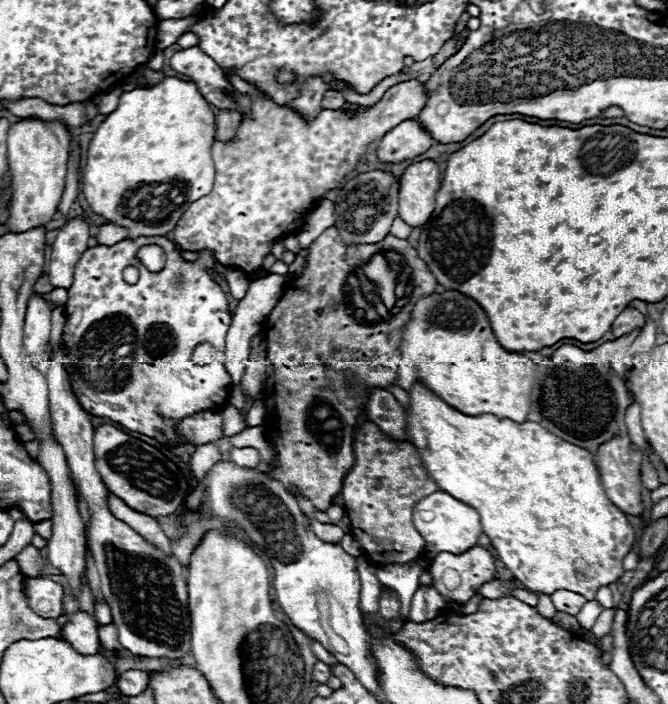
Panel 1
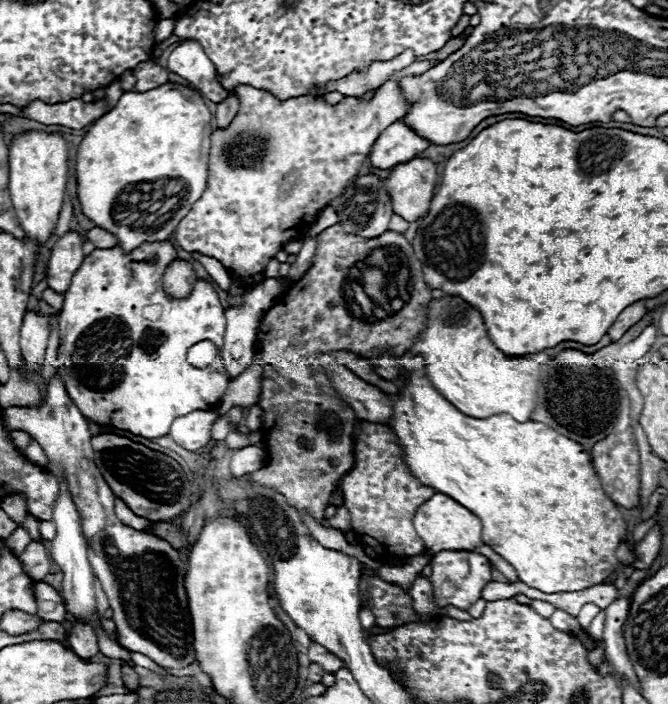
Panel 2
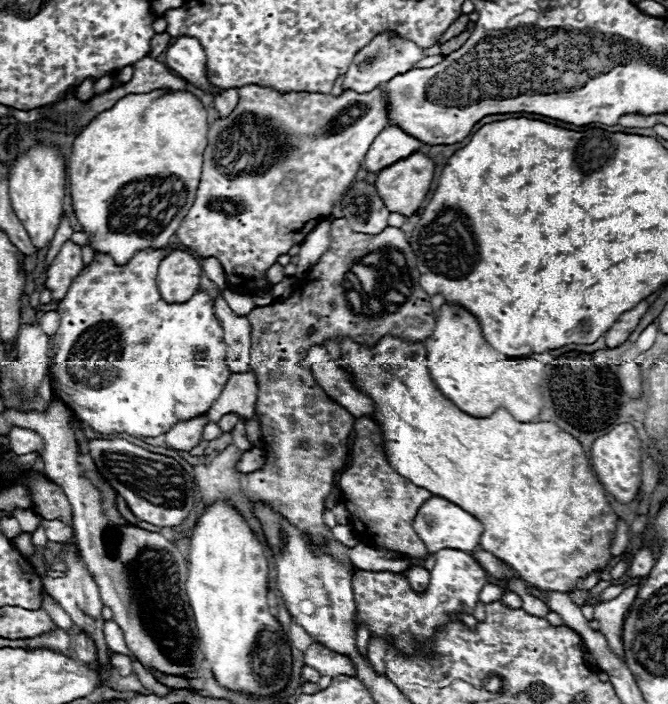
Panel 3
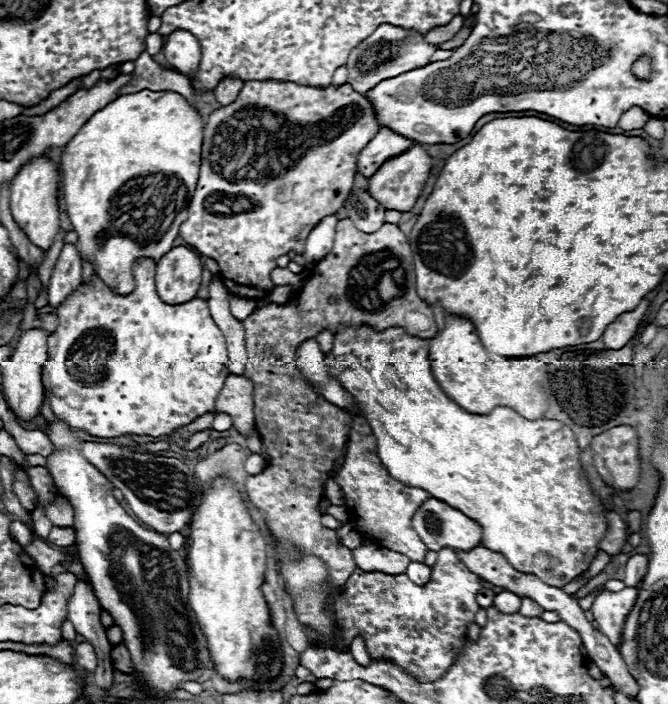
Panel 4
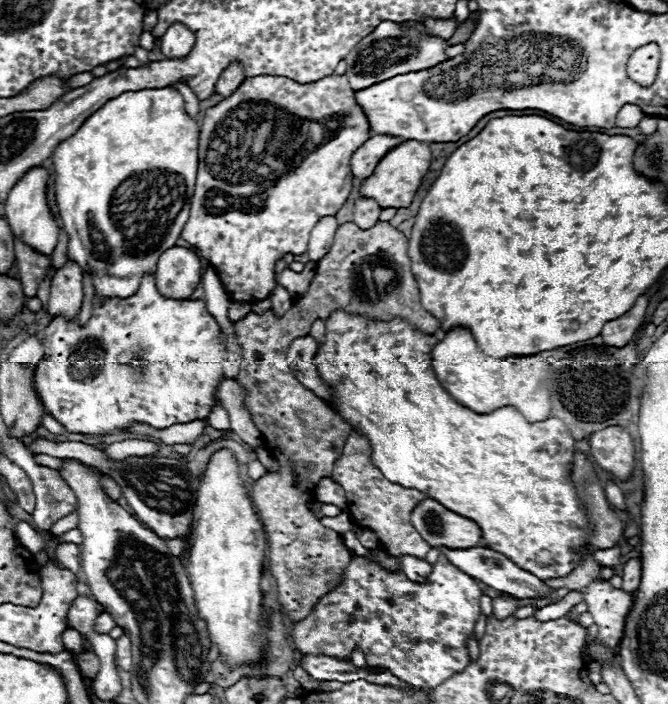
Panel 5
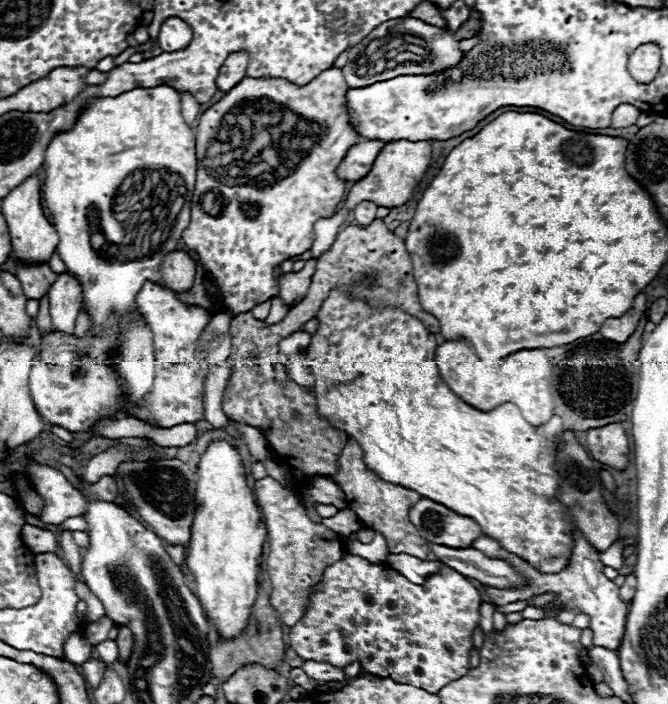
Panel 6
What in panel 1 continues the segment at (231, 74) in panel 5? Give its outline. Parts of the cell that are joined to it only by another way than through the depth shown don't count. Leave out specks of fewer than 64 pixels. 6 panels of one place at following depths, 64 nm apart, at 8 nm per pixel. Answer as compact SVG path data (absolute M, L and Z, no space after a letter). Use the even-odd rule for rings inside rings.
M218 110L216 112L216 136L220 140L230 140L240 122L240 114L236 110Z

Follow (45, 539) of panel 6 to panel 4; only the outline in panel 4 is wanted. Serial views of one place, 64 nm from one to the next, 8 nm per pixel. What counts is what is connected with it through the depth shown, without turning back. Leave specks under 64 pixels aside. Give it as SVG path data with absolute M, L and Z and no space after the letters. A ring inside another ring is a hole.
M12 522L10 524L10 534L12 534L12 538L16 538L20 544L32 544L34 542L34 532L26 526L26 524L22 524L22 522Z

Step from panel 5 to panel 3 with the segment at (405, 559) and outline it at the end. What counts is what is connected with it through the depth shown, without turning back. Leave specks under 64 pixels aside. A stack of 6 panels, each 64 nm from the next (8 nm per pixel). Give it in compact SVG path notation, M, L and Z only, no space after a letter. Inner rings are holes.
M410 566L406 572L406 578L414 590L422 592L422 590L426 590L426 586L430 582L430 572L422 566Z

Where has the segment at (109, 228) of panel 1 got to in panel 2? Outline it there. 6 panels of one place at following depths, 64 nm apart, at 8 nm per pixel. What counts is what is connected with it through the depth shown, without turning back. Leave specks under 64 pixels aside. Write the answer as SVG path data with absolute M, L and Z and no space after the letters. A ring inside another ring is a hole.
M92 228L88 230L86 234L82 234L82 240L84 242L94 242L96 248L112 248L116 244L116 238L100 228Z

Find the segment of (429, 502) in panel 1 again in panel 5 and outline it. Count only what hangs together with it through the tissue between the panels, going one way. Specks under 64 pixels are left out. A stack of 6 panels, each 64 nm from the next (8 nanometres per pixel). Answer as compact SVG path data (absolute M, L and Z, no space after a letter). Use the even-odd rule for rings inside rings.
M432 498L422 500L412 510L410 522L432 548L472 548L482 538L476 522L444 508Z

